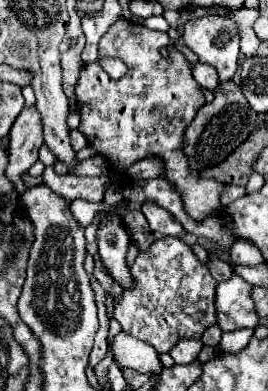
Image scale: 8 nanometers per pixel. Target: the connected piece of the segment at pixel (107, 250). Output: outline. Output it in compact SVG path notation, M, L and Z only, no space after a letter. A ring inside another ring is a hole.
M103 216L107 222L101 224L99 228L99 256L105 264L105 268L109 270L109 274L113 276L113 280L121 286L121 288L135 288L135 278L131 276L131 268L125 260L127 256L127 248L129 248L129 236L125 232L125 228L121 226L119 218L111 218L111 216Z

